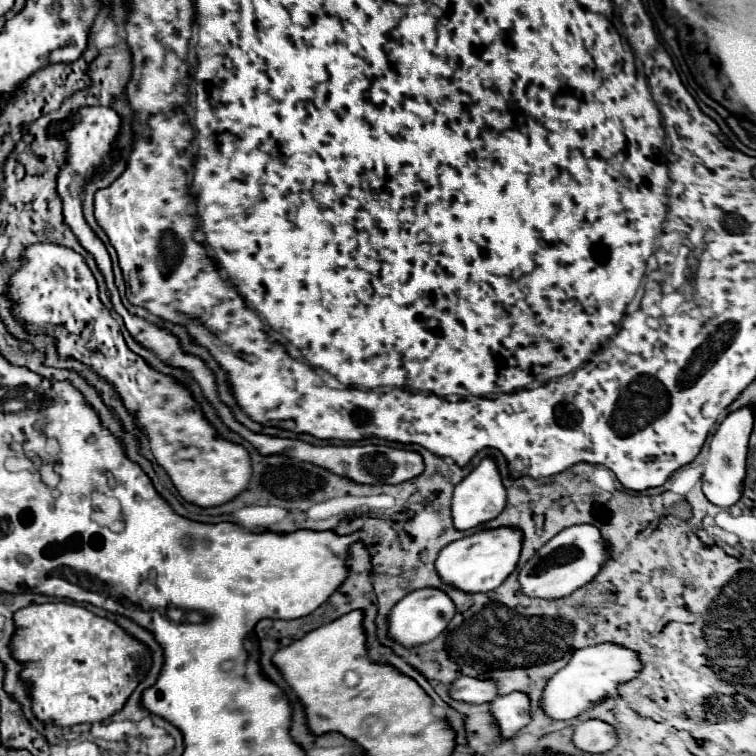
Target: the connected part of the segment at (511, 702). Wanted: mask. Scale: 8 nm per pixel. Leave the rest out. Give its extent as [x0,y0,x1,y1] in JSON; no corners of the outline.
[491,692,531,740]

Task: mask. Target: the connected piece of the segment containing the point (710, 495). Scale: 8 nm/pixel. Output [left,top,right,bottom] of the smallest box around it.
[701,406,753,510]

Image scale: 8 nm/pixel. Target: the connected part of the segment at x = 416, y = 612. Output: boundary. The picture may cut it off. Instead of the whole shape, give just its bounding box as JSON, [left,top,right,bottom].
[387,588,455,648]

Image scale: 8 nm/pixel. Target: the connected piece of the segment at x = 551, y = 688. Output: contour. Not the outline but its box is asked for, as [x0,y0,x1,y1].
[541,644,641,720]

